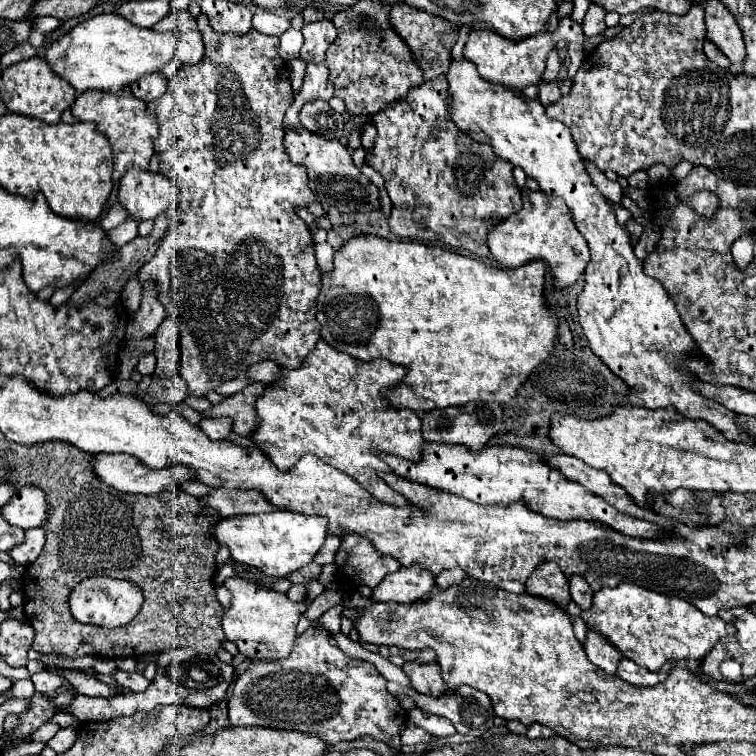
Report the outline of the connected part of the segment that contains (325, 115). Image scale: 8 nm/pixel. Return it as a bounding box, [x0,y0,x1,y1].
[300,100,344,138]

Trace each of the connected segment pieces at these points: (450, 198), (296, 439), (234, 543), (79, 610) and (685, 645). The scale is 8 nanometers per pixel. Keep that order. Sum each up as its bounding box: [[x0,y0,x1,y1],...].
[[366,76,522,258],[250,340,424,506],[210,510,328,578],[68,576,144,628],[580,584,736,670]]

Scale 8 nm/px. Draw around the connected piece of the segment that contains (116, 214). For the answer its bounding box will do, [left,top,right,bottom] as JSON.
[100,204,130,232]

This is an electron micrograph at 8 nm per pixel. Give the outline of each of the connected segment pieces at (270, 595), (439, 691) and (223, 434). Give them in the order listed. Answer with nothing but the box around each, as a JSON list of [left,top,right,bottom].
[[222,576,306,660],[402,662,446,698],[200,418,232,440]]

